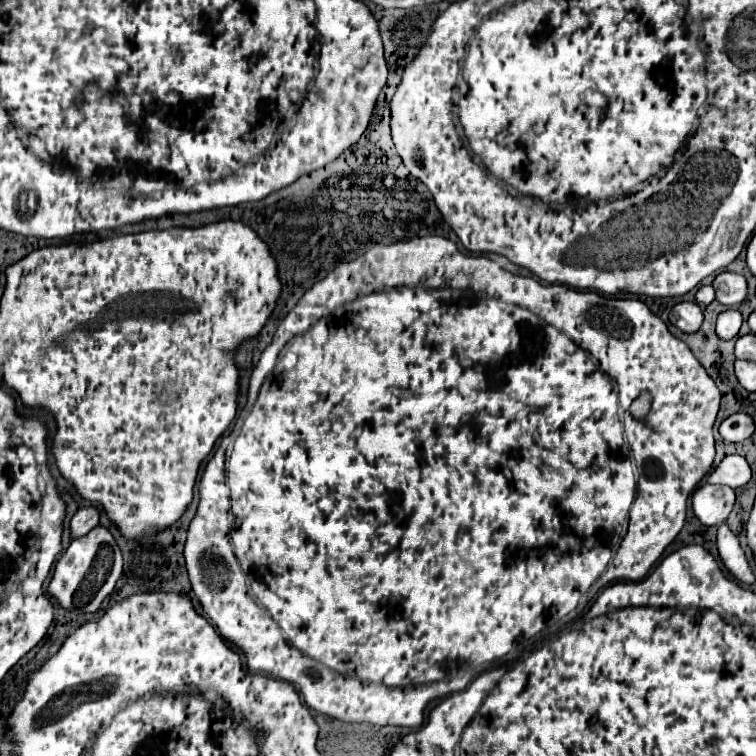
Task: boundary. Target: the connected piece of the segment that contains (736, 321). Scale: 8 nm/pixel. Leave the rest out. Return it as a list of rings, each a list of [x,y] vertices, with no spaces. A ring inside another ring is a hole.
[[[728,308],[724,312],[718,314],[718,320],[716,320],[716,334],[722,338],[722,340],[730,340],[738,334],[742,326],[742,314],[736,310],[736,308]]]

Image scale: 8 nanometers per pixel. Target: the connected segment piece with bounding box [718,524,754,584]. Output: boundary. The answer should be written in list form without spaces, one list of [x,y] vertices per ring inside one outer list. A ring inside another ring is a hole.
[[[720,524],[718,528],[718,554],[726,566],[726,570],[742,584],[752,584],[754,574],[748,566],[748,560],[740,548],[738,538],[730,532],[726,524]]]

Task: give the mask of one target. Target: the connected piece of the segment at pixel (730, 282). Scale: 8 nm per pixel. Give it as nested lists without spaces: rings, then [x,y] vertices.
[[[720,272],[712,280],[716,300],[726,306],[738,306],[746,298],[746,278],[734,272]]]

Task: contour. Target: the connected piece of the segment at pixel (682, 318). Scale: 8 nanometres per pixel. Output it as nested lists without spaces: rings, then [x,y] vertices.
[[[680,302],[670,310],[670,322],[682,332],[696,332],[702,318],[702,308],[696,302]]]

